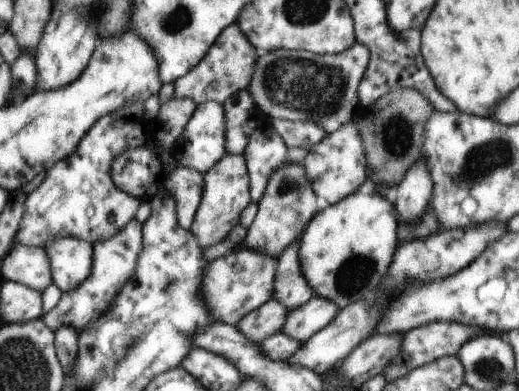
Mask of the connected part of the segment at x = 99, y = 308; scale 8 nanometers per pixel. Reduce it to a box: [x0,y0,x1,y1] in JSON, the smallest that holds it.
[42,220,144,334]

